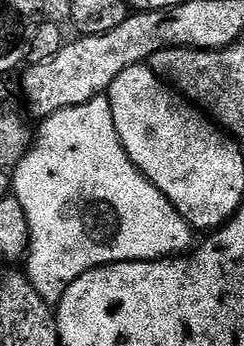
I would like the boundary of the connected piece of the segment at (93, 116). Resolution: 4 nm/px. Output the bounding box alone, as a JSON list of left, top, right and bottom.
[20,96,195,303]

